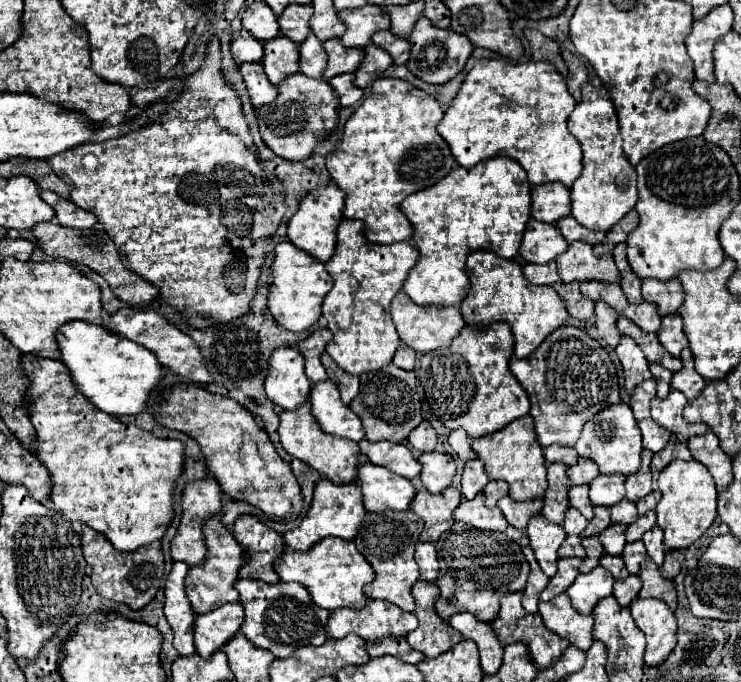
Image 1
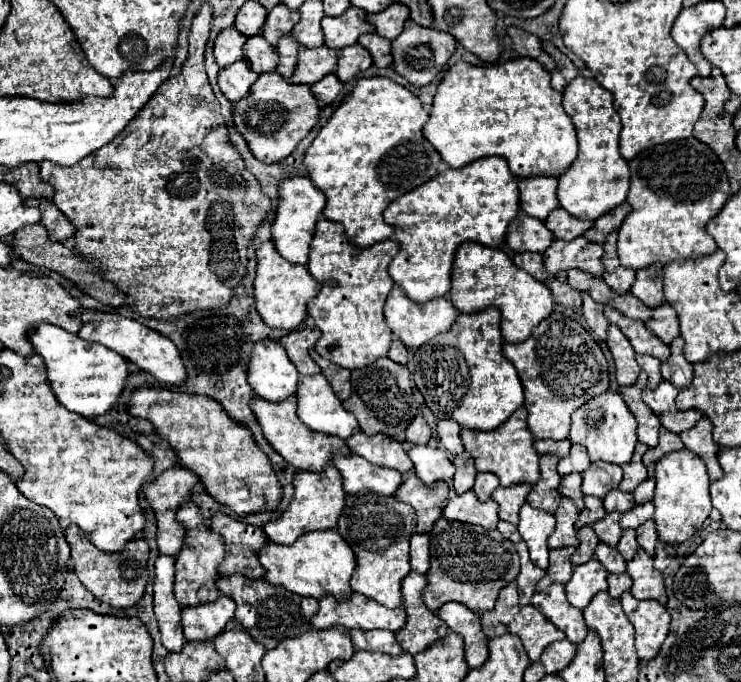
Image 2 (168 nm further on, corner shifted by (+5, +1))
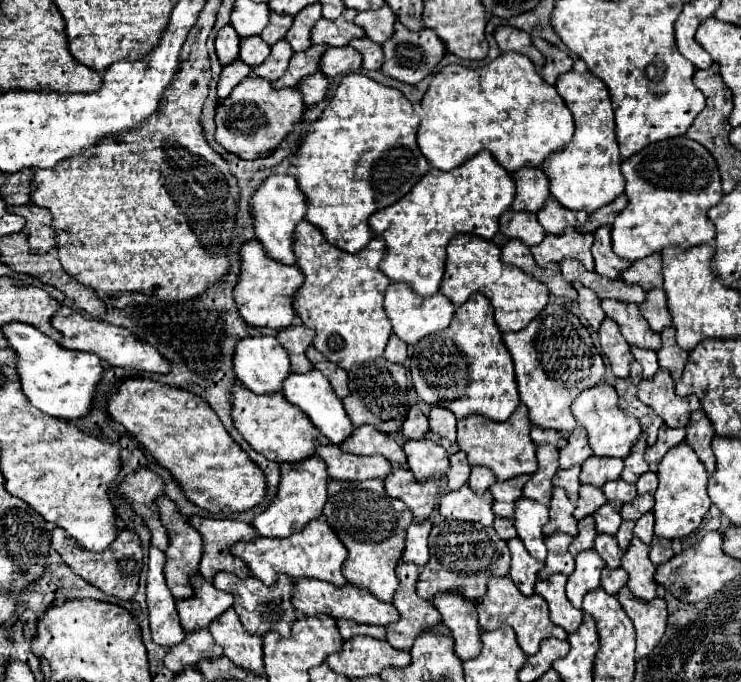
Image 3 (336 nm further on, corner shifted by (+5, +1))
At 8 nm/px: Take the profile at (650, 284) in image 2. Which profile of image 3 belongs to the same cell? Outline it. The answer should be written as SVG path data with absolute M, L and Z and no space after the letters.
M655 252L643 260L635 260L623 274L621 278L627 284L637 284L645 292L651 288L661 288L663 286L663 276L661 276L661 254Z

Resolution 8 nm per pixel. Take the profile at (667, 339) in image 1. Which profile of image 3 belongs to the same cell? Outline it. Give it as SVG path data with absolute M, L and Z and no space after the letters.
M653 288L647 292L647 298L643 304L639 304L643 318L649 322L649 326L655 332L661 332L665 326L671 324L671 316L667 310L667 298L661 288Z

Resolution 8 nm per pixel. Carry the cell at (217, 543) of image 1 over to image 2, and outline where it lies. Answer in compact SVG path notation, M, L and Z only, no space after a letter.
M185 502L177 510L177 518L183 520L187 528L185 544L179 556L175 558L175 598L181 606L201 606L207 602L215 602L221 592L215 586L217 568L225 558L225 544L221 536L217 536L205 522L201 522L201 510L195 502Z

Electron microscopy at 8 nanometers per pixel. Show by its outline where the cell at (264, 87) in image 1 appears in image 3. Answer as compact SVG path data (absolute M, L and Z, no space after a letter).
M235 60L227 66L223 66L223 72L219 76L219 84L217 84L217 96L223 100L231 94L231 90L243 82L247 76L251 76L251 66L247 66L241 60Z

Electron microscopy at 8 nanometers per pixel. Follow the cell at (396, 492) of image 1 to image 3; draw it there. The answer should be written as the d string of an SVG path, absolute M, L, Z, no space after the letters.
M319 444L315 454L327 464L329 478L333 480L367 480L367 478L385 478L391 472L391 462L379 454L373 456L355 456L345 454L339 446Z

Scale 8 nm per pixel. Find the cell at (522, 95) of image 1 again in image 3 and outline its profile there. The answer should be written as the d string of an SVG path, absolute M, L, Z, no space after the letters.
M501 52L493 62L481 68L465 68L461 64L445 66L431 78L421 100L421 114L417 146L437 170L453 170L481 150L489 150L507 172L515 172L523 166L541 166L547 156L561 150L573 138L575 130L573 116L563 98L539 76L531 60L519 52Z

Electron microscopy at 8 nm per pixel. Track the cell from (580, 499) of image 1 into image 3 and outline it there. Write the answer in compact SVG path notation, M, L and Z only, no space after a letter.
M571 466L567 470L557 470L557 474L553 476L553 486L561 486L565 488L567 496L573 498L573 502L577 500L577 490L579 490L579 466Z

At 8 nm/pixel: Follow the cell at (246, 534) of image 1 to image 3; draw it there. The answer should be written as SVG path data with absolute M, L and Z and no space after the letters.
M191 516L191 526L203 536L203 556L199 564L199 574L211 580L217 572L231 572L239 578L249 578L251 572L243 560L229 554L231 544L241 540L255 540L255 530L247 522L239 520L219 520Z

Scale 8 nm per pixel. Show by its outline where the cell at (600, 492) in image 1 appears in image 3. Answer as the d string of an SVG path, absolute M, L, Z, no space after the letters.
M591 456L581 466L581 484L603 486L609 480L619 480L623 470L621 458L599 458Z

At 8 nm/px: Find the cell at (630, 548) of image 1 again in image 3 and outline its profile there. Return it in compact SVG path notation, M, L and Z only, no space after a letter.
M623 520L621 526L619 526L619 532L615 534L615 538L617 538L617 542L619 542L619 546L621 546L623 550L627 548L627 544L629 544L631 538L633 538L633 526L635 526L635 522Z

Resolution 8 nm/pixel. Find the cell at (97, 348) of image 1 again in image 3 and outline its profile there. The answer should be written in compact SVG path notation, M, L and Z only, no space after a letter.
M7 322L1 330L9 348L15 352L23 394L37 410L61 420L75 420L91 410L95 388L103 374L103 366L97 356L87 352L65 352L65 348L59 348L55 340L23 322Z

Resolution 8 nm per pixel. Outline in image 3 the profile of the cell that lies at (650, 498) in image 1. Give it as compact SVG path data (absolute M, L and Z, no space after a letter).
M645 472L639 480L637 480L637 494L645 494L645 492L655 492L657 490L657 474L655 472Z

